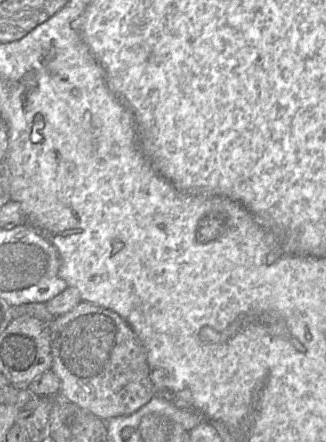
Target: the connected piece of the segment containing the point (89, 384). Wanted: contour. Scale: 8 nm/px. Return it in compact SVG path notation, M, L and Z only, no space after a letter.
M82 301L70 312L55 316L48 324L52 353L51 370L60 379L61 398L106 421L112 417L133 414L155 395L145 348L131 326L116 312Z

